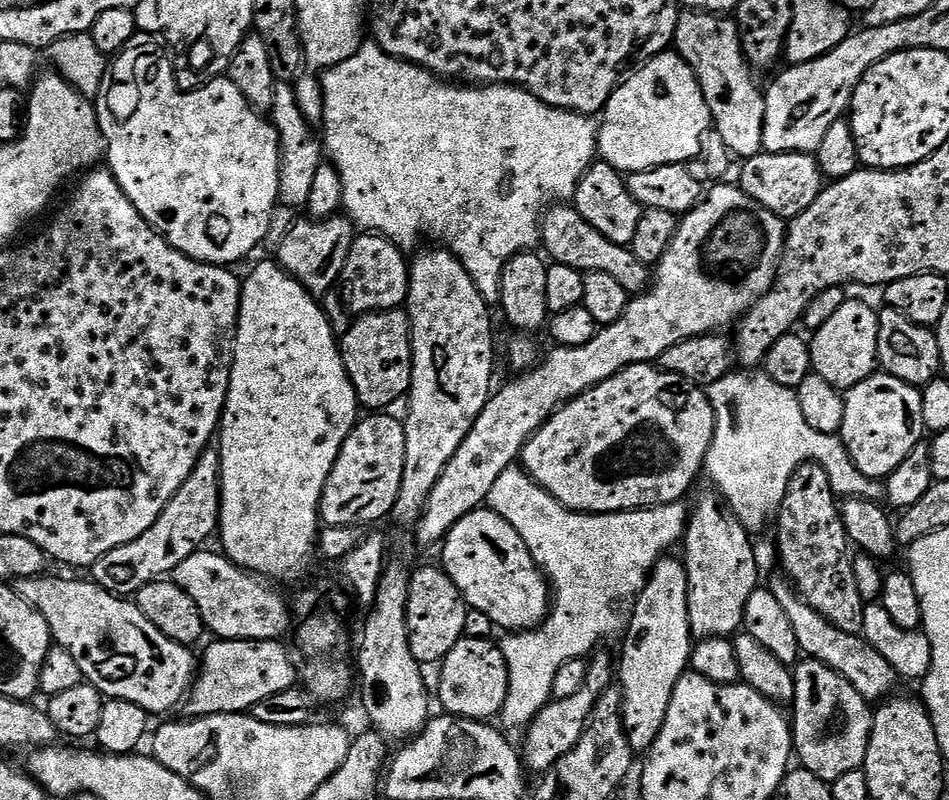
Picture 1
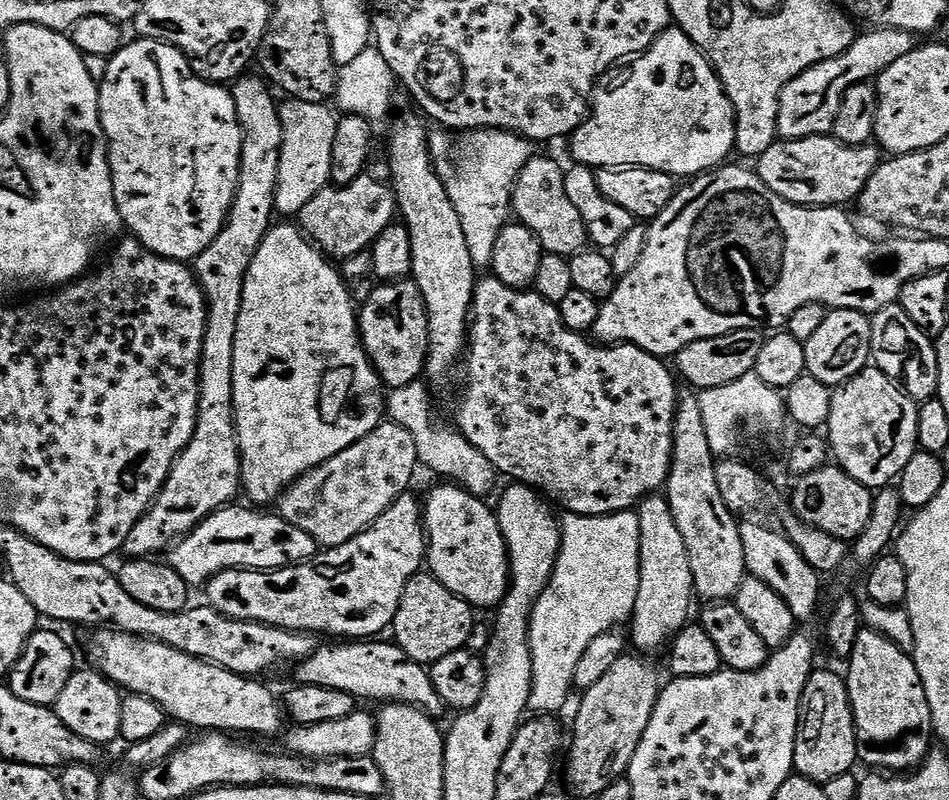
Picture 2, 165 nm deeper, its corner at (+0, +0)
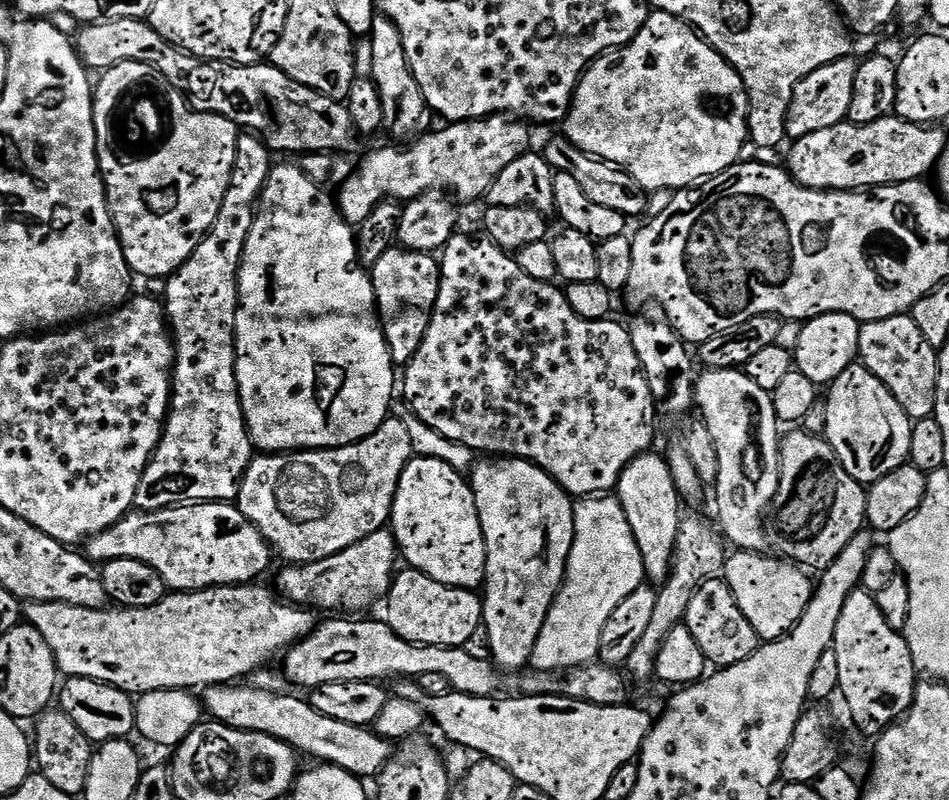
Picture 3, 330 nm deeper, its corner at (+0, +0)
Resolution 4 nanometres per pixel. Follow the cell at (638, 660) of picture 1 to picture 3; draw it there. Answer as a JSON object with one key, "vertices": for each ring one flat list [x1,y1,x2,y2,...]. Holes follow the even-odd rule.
{"vertices":[[652,455,634,458,634,462,630,462,630,466,626,466,621,474,614,492,626,514,626,522,630,522,630,530,634,530,634,542,638,542,638,550,642,554,644,575,653,585,660,586,672,575,672,559,682,519,682,501,674,486,667,459,663,455]]}

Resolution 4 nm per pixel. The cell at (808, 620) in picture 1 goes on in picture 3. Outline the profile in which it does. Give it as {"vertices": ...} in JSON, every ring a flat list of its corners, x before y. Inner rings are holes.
{"vertices":[[713,368,697,375,695,407,698,412,700,408,699,415,706,430,710,430,710,438,714,438,718,458,715,523,733,549,763,553,768,544,766,517,780,481,782,425,774,410,772,393,750,382,739,368]]}

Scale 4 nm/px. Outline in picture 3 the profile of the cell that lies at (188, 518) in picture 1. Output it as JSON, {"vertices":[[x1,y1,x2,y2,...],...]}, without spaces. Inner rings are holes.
{"vertices":[[240,134,236,138,236,149,234,150,234,170,230,178,230,186,226,190,226,198,222,198,222,206,218,206,218,218,214,218,214,226,198,242,194,254,186,258,184,265,178,271,167,277,162,295,162,303,166,313,166,319,170,325,170,335,176,345,176,365,172,368,172,403,168,410,168,418,164,421,164,433,160,439,160,445,152,460,146,466,142,474,142,482,138,482,138,494,136,495,135,507,142,512,161,512,164,508,171,508,181,504,206,504,209,502,232,502,240,493,240,479,248,464,253,458,254,449,252,440,248,436,248,422,244,419,244,411,240,405,240,391,236,381,236,309,240,306,240,263,242,254,246,250,246,238,250,238,250,226,254,226,256,208,260,205,260,195,266,186,266,180,270,178,274,167,274,153,267,148,264,141,255,134]]}

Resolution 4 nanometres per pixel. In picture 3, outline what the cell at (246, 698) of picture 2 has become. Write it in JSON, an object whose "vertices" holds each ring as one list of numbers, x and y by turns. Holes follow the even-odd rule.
{"vertices":[[239,683,213,684,212,687,203,689,202,708,208,712,213,721,218,724,228,724,231,728,246,730,247,732,261,732,273,736,292,745,297,753,313,756,313,761,333,764,350,774,361,778,379,777,380,771,388,764,394,755,394,748,387,740,383,740,368,726,354,726,350,722,338,722,336,718,326,718,307,699,299,700,296,696,287,696,284,692,267,692,264,688,240,688]]}

